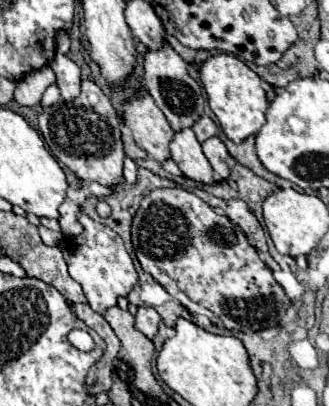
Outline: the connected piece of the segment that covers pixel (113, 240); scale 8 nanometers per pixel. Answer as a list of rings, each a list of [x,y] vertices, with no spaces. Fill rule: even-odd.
[[[80,214],[78,220],[84,226],[84,232],[78,238],[64,240],[60,244],[60,248],[62,248],[64,258],[68,262],[68,272],[84,288],[88,304],[98,314],[104,314],[110,306],[116,306],[116,300],[120,296],[128,296],[128,292],[138,282],[138,272],[134,268],[130,254],[124,248],[122,238],[112,228],[92,220],[86,214]]]

